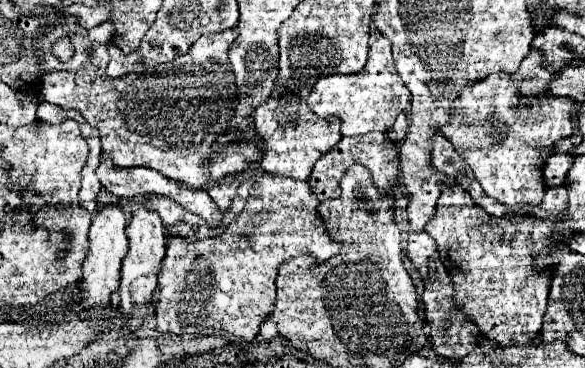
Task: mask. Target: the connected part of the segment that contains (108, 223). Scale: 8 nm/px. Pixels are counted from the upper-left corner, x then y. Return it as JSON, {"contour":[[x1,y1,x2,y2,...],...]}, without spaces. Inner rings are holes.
{"contour":[[119,202,99,206,93,212,89,226,89,252,83,262,83,304,91,306,107,306,111,302,111,294,119,288,119,270,121,260,127,254,127,236,125,236,127,216]]}

